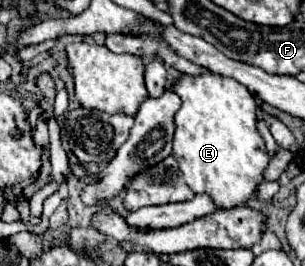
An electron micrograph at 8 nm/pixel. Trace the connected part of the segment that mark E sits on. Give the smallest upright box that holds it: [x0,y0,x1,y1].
[172,73,270,209]

